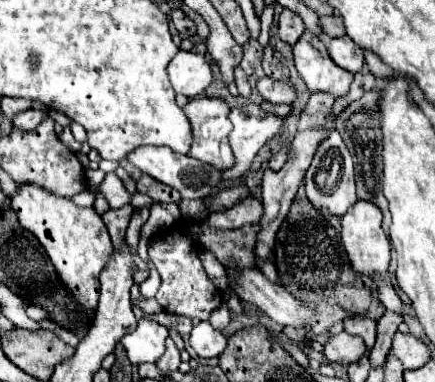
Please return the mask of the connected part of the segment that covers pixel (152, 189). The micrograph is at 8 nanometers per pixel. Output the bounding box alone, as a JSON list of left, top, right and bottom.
[136,175,180,203]

